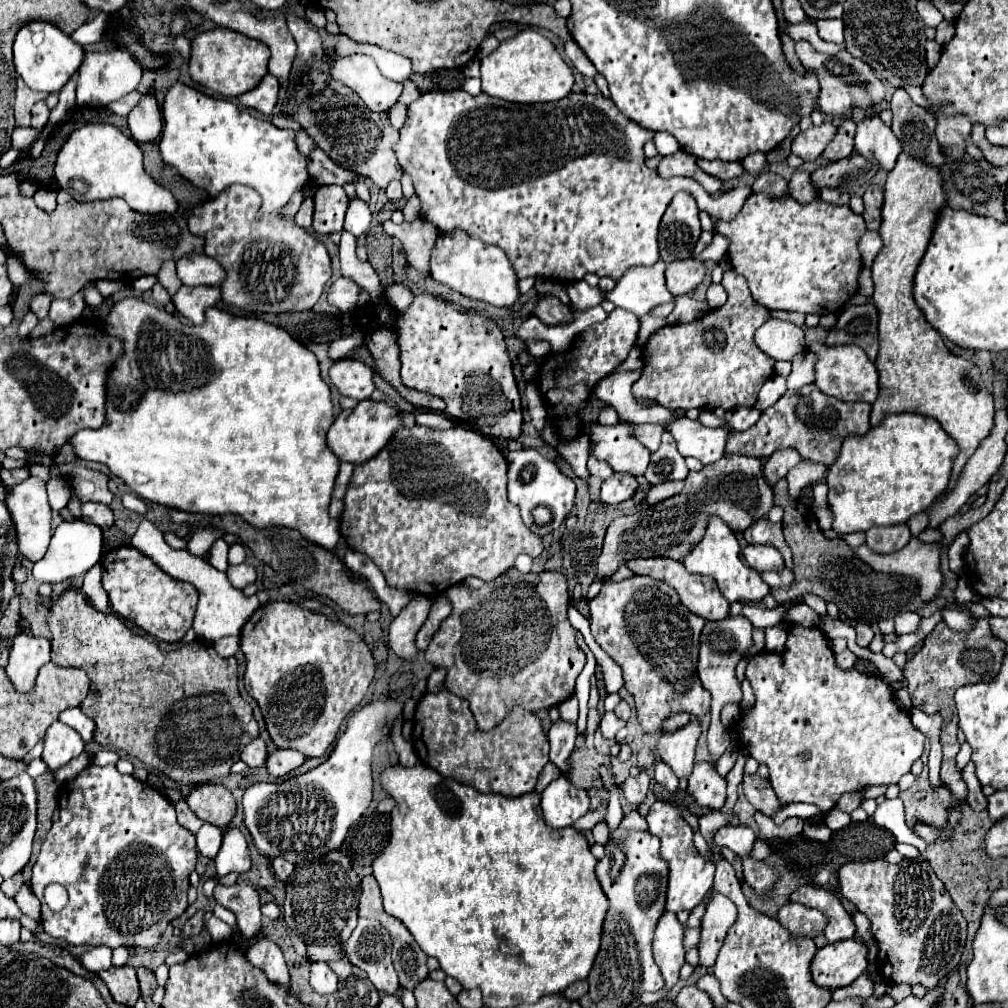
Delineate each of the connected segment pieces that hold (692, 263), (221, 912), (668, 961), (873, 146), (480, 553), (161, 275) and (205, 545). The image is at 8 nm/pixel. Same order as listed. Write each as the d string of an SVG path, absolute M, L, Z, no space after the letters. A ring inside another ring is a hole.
M679 260L667 264L665 278L667 278L667 288L673 296L683 296L695 290L705 276L705 266L703 262L697 260Z
M215 904L215 910L213 910L213 912L215 912L217 918L221 918L223 922L227 922L231 928L237 926L237 918L235 918L235 914L233 914L229 908L223 908L221 904Z
M663 912L656 924L653 937L653 958L665 978L665 990L669 992L679 982L679 970L685 962L683 950L683 925L673 912Z
M867 116L857 124L855 150L865 158L873 158L883 170L891 170L901 152L901 142L879 116Z
M419 424L397 428L393 438L387 442L387 446L379 454L375 454L367 462L355 466L353 476L351 476L349 486L347 486L347 494L343 498L343 504L345 504L345 510L343 510L341 520L339 520L339 532L345 538L345 542L355 552L361 552L361 554L369 556L373 560L373 564L383 572L389 586L399 588L399 590L409 590L413 594L425 594L425 596L439 594L439 592L445 592L449 586L455 586L455 584L463 582L467 576L477 576L477 578L489 582L489 580L495 580L505 570L509 570L515 564L515 558L519 554L527 554L531 558L537 558L543 552L541 538L537 538L531 530L527 530L527 526L521 520L521 514L519 514L517 506L507 500L507 460L503 458L503 454L495 448L495 444L487 436L483 436L475 430L463 428L463 426L455 426L455 428L449 428L449 430L433 430L433 428L419 426ZM415 486L437 486L435 492L439 496L415 498Z
M167 260L167 262L159 268L157 278L159 278L159 282L167 288L169 294L173 294L175 290L181 288L181 280L179 280L177 274L175 274L175 262L173 262L173 260Z
M199 528L199 530L195 530L195 534L191 536L187 550L189 550L191 554L195 554L195 556L203 556L203 554L213 546L215 538L221 538L221 536L225 536L225 532L219 530L219 528Z

